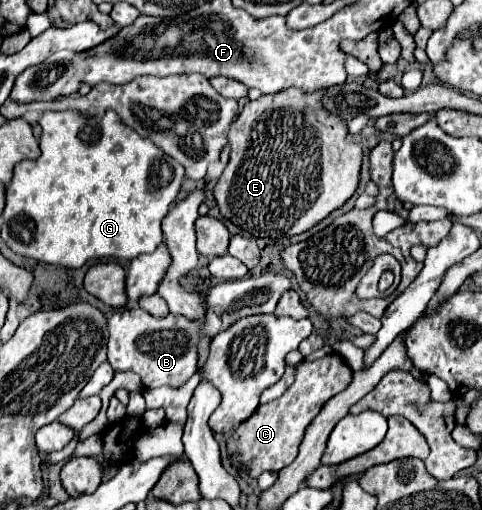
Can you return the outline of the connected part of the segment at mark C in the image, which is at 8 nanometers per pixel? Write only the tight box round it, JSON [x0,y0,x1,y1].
[228,353,352,477]

